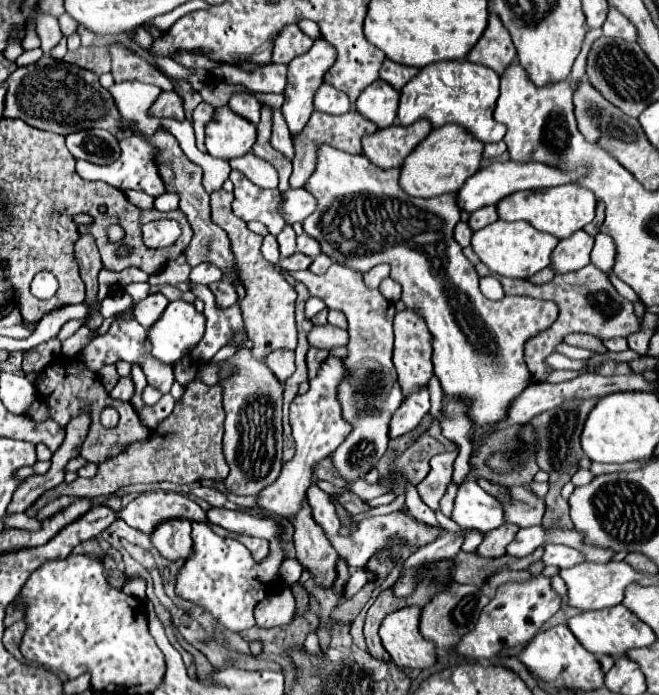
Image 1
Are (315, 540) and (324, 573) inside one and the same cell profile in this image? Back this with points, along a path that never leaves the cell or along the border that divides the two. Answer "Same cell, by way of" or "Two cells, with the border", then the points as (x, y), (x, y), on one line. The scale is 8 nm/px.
Same cell, by way of (319, 565)

